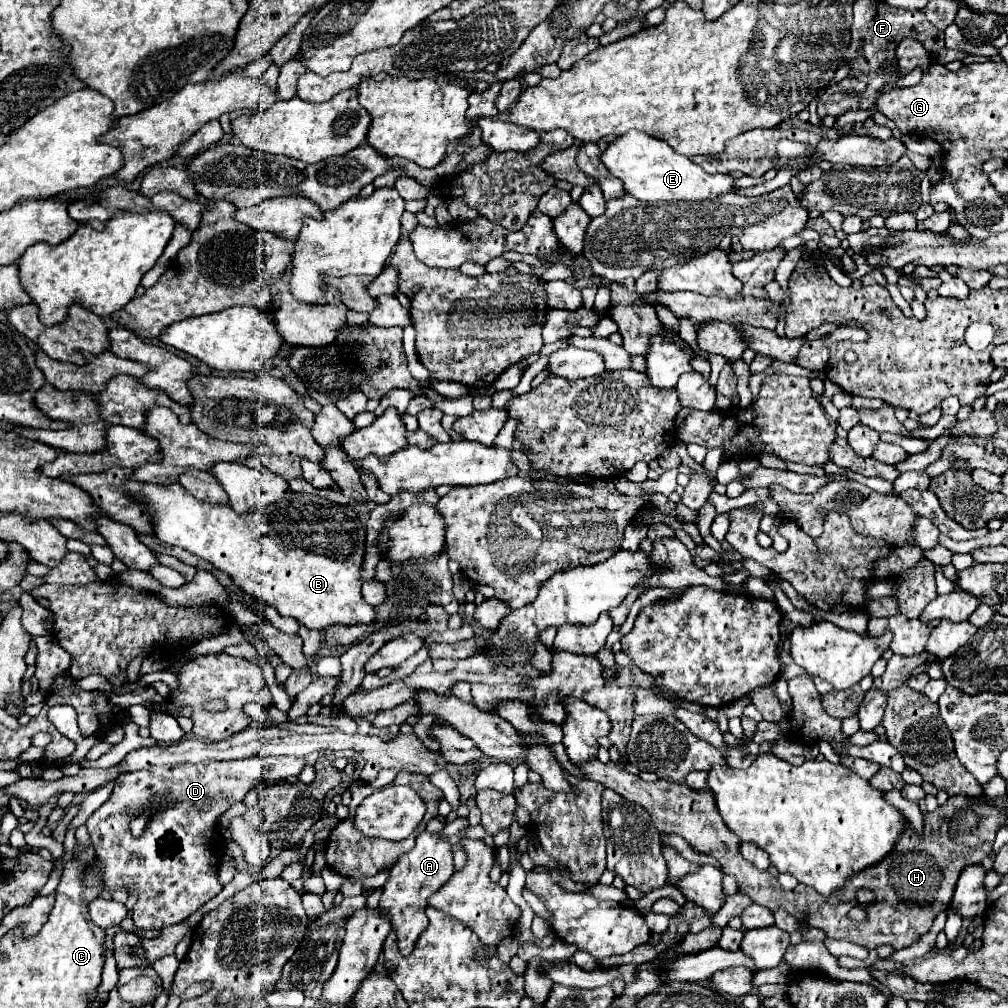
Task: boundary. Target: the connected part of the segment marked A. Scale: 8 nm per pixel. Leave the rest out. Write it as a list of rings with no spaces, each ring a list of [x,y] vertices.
[[[455,818],[455,820],[447,822],[443,826],[443,830],[437,834],[431,834],[427,830],[421,832],[417,836],[415,848],[411,852],[407,852],[405,856],[401,856],[397,860],[397,864],[391,868],[389,880],[387,880],[387,884],[383,888],[383,896],[379,900],[379,908],[383,908],[389,914],[391,924],[397,930],[397,944],[399,944],[399,952],[403,956],[407,956],[413,950],[419,934],[425,932],[425,928],[427,928],[427,916],[425,916],[427,898],[431,894],[435,894],[443,884],[447,884],[451,880],[451,876],[455,874],[453,848],[451,848],[449,836],[463,830],[465,826],[469,826],[467,818]]]

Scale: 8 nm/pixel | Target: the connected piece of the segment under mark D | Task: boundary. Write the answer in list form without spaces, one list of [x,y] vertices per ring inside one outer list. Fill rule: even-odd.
[[[253,756],[245,760],[229,760],[229,762],[199,762],[199,764],[175,764],[175,766],[157,766],[149,770],[137,770],[137,772],[125,772],[117,778],[115,790],[111,798],[87,820],[89,836],[95,846],[97,858],[103,866],[103,878],[105,886],[119,888],[129,886],[129,890],[139,890],[139,900],[135,904],[133,924],[135,928],[147,930],[183,922],[189,914],[199,910],[205,902],[215,898],[223,886],[217,878],[217,866],[219,866],[219,852],[221,838],[217,838],[217,818],[235,802],[243,800],[245,794],[257,786],[261,780],[287,780],[291,776],[299,776],[299,772],[305,766],[305,758],[297,756]],[[155,794],[165,794],[169,802],[175,802],[173,806],[167,806],[165,812],[157,812],[157,816],[151,816],[149,828],[145,828],[141,838],[133,838],[129,832],[129,822],[149,808],[149,800]]]

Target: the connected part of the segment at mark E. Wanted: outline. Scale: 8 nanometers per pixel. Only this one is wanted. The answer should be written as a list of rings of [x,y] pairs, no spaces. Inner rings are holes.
[[[629,130],[601,152],[605,168],[623,182],[625,192],[645,202],[671,202],[671,200],[705,200],[717,198],[735,186],[729,174],[709,174],[701,166],[693,164],[687,156],[677,154],[669,144],[647,136],[645,132]]]

